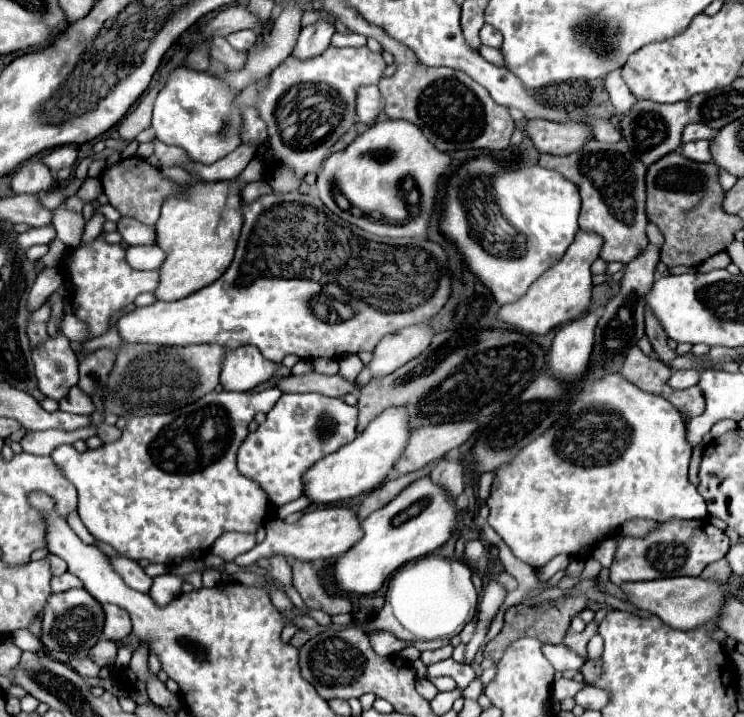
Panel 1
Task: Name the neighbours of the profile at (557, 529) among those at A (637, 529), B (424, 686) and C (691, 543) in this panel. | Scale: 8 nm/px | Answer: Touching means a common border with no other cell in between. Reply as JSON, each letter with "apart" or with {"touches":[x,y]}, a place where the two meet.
{"A":{"touches":[637,518]},"B":"apart","C":{"touches":[681,518]}}

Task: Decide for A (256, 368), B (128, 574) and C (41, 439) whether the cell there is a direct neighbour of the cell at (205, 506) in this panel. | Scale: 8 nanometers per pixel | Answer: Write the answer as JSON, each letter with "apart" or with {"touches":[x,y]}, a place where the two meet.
{"A":{"touches":[235,390]},"B":{"touches":[126,556]},"C":{"touches":[61,445]}}

